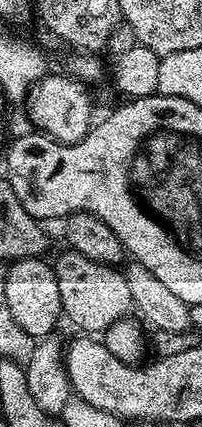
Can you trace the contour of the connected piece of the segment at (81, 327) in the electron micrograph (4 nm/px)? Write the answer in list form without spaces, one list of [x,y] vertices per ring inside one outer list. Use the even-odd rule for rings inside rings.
[[[66,248],[52,265],[56,276],[56,285],[60,287],[60,304],[65,321],[71,322],[76,331],[90,336],[101,335],[112,324],[123,321],[132,303],[125,284],[125,276],[121,269],[105,266],[96,260],[88,260],[88,256],[80,256],[80,252]]]

